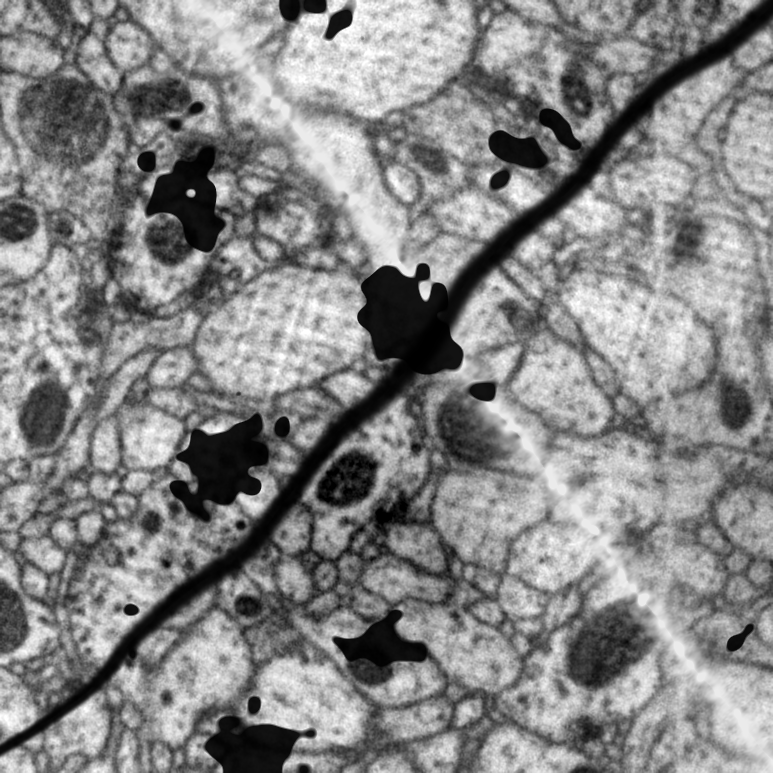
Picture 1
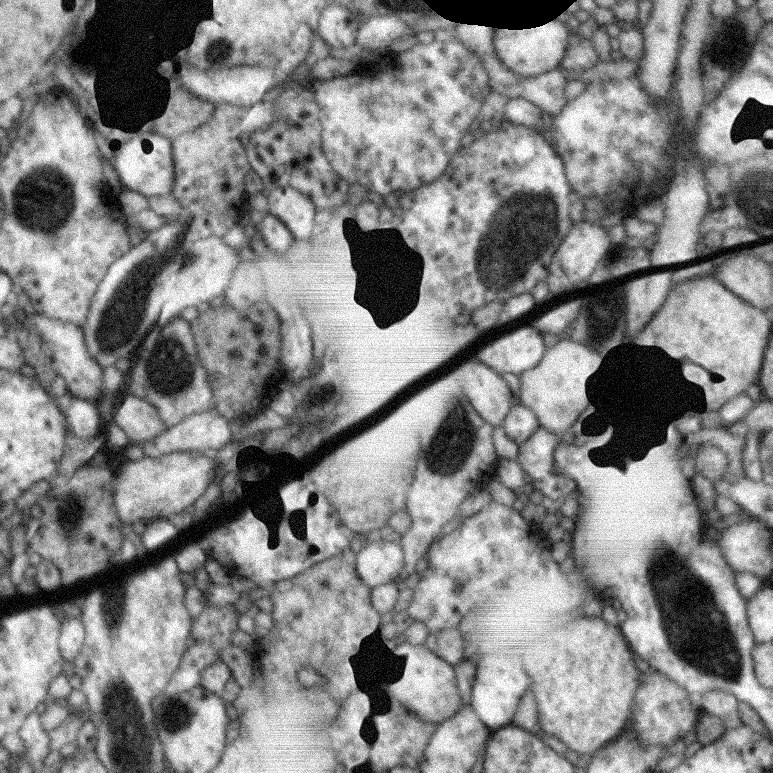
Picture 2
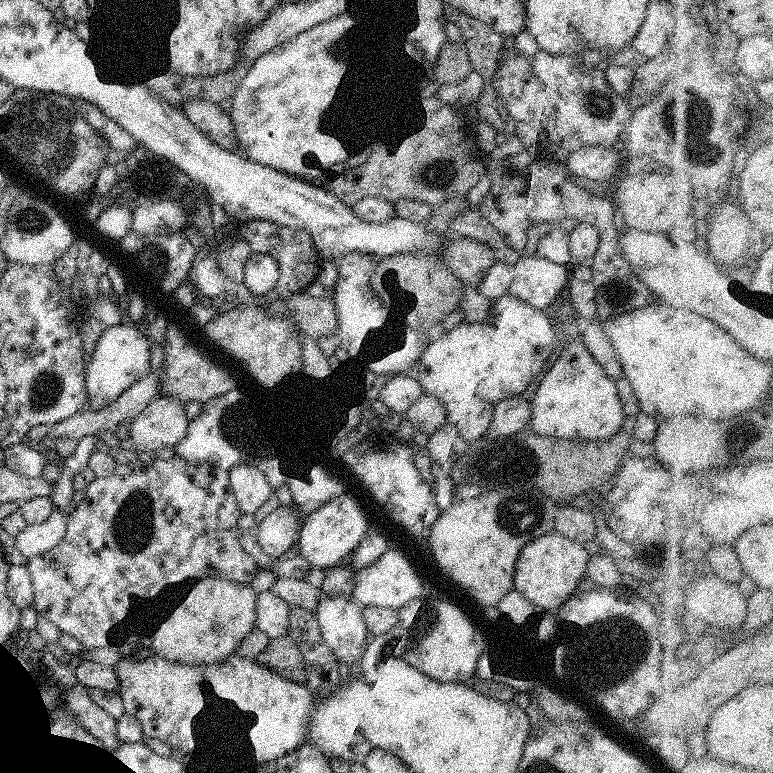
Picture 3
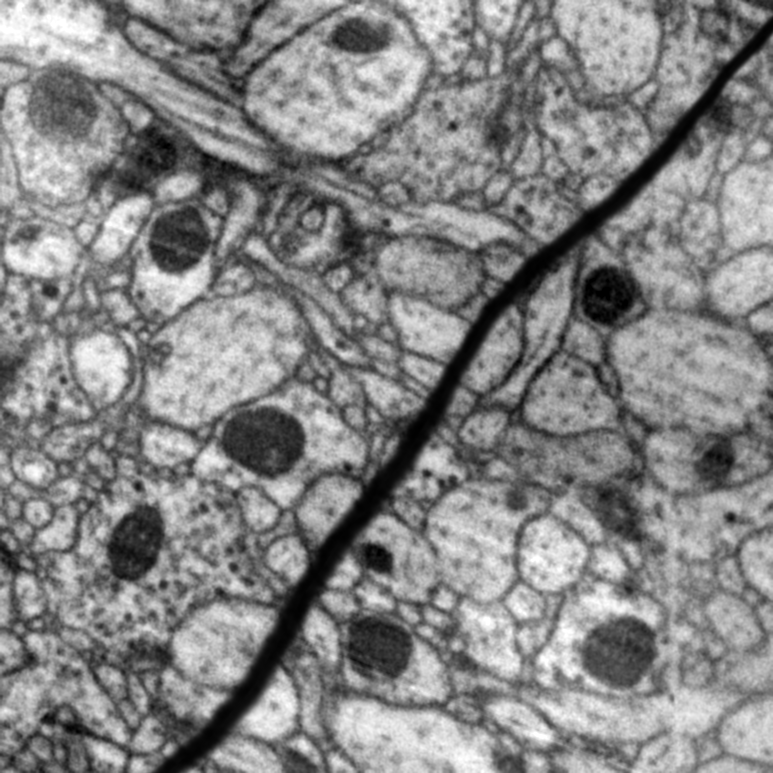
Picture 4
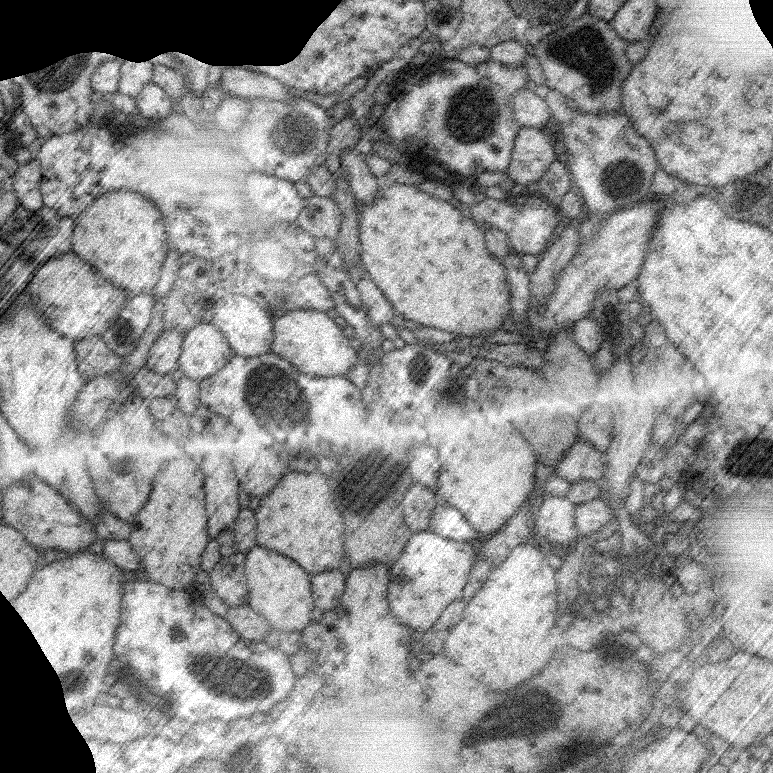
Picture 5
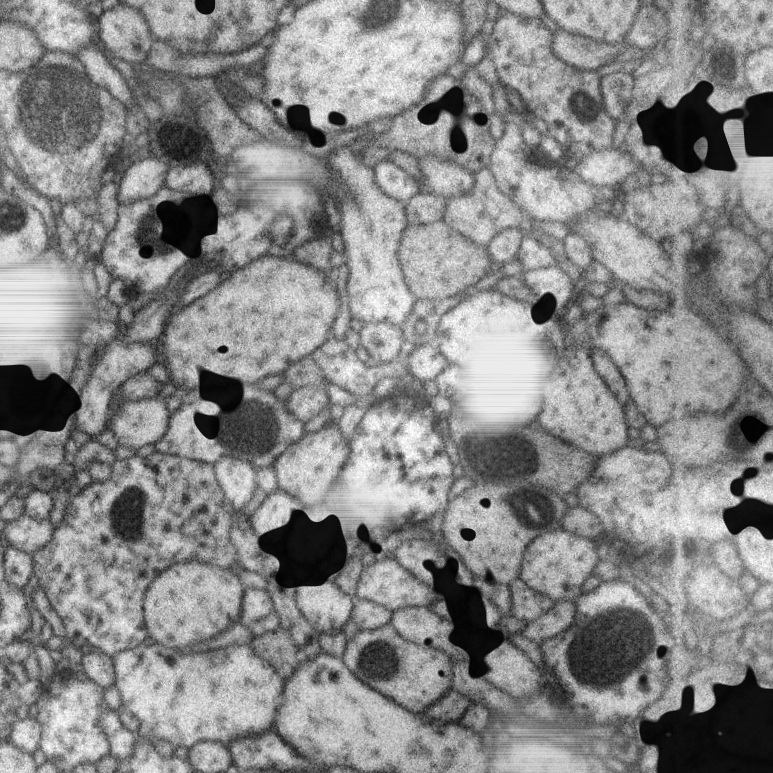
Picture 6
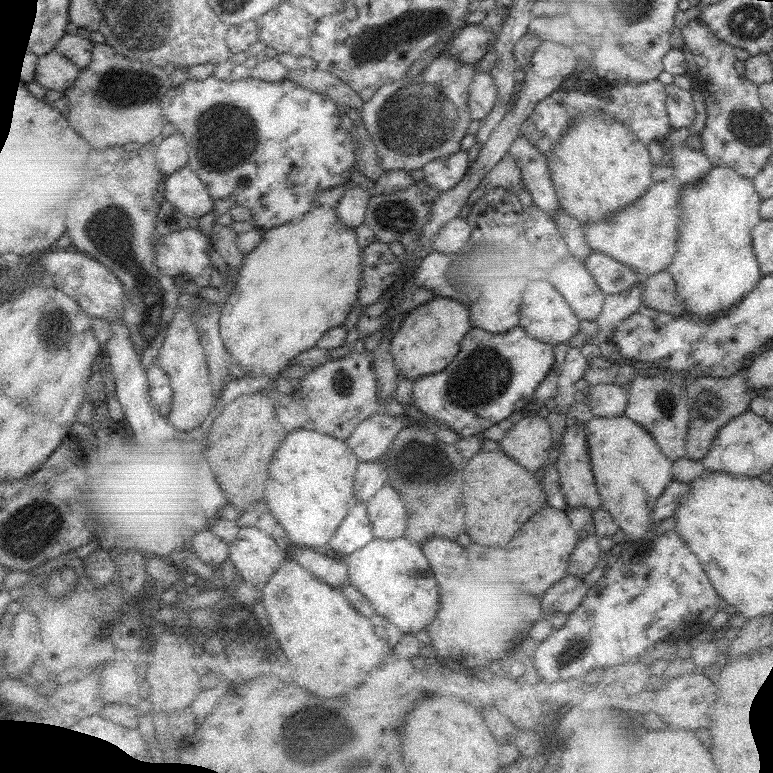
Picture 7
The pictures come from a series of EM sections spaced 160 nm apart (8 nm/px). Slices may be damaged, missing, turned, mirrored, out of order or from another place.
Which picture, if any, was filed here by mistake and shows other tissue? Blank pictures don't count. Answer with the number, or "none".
2

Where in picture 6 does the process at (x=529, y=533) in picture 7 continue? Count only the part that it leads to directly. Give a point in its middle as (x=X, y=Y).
(x=557, y=564)

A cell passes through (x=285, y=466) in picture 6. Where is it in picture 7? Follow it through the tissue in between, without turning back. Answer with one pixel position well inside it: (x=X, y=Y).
(x=429, y=337)

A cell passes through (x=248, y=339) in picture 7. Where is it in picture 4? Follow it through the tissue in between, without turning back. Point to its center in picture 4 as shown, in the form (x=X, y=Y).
(x=223, y=350)

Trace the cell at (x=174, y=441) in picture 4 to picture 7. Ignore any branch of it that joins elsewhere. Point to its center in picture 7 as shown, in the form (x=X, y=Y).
(x=413, y=120)

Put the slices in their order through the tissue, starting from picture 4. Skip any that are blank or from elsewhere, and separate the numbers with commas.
4, 3, 6, 1, 5, 7

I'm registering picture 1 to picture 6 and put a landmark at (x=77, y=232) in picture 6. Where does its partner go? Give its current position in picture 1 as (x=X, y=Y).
(x=89, y=246)

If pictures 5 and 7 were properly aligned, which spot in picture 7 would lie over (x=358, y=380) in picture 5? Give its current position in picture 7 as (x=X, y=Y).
(x=403, y=375)

